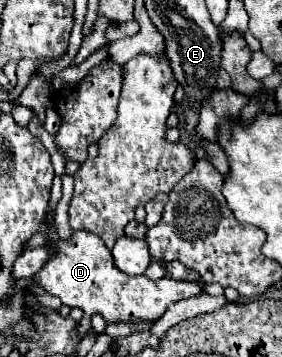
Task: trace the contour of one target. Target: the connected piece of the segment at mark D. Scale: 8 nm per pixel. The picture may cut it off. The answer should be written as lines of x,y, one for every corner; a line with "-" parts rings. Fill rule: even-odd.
50,207
46,211
46,219
50,221
42,225
42,231
50,237
48,245
50,259
34,275
34,283
46,289
50,295
60,297
64,305
84,309
84,317
78,326
80,333
84,334
91,329
91,317
94,313
100,313
106,319
106,323
138,321
138,319
156,321
162,317
162,313
170,303
204,293
202,281
176,281
172,277
162,277
158,281
152,281
144,275
128,277
126,273
118,271
118,267
112,263
112,255
98,235
82,229
82,231
72,231
70,239
60,239

